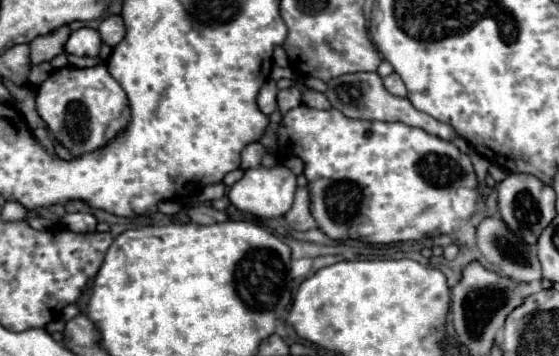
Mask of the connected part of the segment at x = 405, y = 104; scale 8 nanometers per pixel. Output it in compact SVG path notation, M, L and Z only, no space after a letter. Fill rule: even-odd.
M351 73L351 75L341 75L341 77L335 77L333 81L327 83L327 91L325 91L325 97L329 99L329 103L339 109L343 115L351 117L351 119L369 119L369 121L401 121L401 123L407 123L407 125L413 125L413 127L421 127L425 129L427 133L431 135L437 135L441 139L453 139L455 137L455 131L429 117L427 113L421 113L417 111L409 99L401 99L401 97L393 97L385 91L383 87L383 79L377 75L377 73Z

